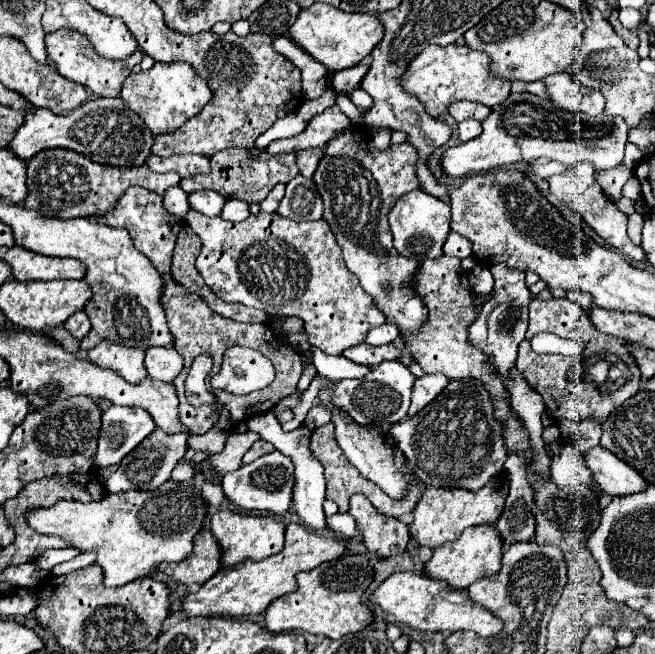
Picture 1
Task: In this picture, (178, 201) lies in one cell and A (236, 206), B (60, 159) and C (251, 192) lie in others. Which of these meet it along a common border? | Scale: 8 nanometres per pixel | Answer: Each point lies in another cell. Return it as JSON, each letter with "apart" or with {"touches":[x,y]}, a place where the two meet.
{"A":"apart","B":{"touches":[170,187]},"C":{"touches":[182,189]}}

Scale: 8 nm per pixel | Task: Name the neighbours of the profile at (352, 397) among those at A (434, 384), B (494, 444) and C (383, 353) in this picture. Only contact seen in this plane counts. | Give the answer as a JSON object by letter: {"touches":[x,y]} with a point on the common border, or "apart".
{"A":{"touches":[410,397]},"B":{"touches":[400,421]},"C":{"touches":[387,360]}}

